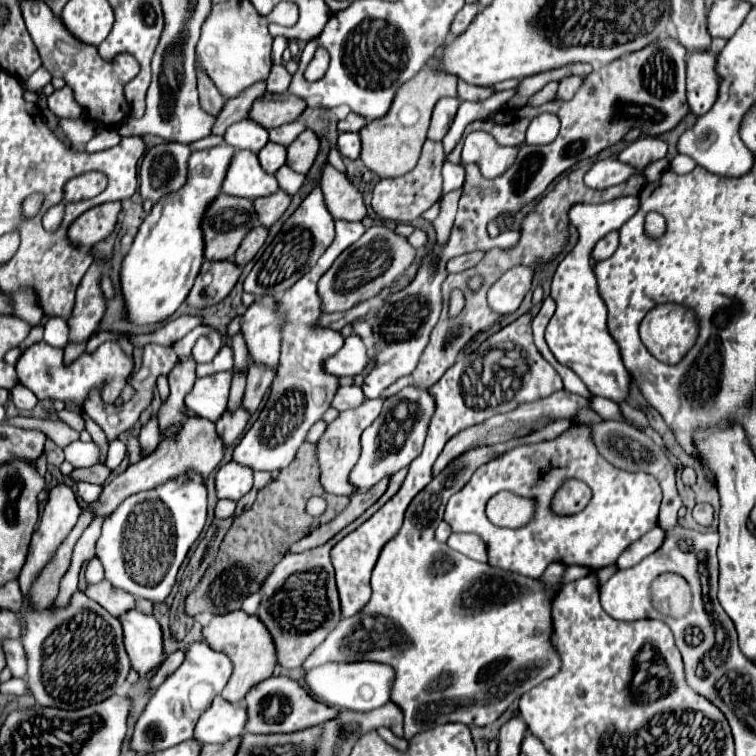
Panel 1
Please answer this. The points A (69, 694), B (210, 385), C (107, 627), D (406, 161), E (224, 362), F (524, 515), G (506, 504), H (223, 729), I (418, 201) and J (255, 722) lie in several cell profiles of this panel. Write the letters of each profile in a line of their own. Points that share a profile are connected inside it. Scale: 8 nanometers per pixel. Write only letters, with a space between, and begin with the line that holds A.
A C
B
D
E
F G
H
I
J

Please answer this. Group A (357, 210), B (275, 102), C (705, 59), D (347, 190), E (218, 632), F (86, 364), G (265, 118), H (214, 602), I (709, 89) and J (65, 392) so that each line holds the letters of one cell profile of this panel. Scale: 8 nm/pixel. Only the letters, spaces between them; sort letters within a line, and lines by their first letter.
A D
B G
C I
E
F J
H

